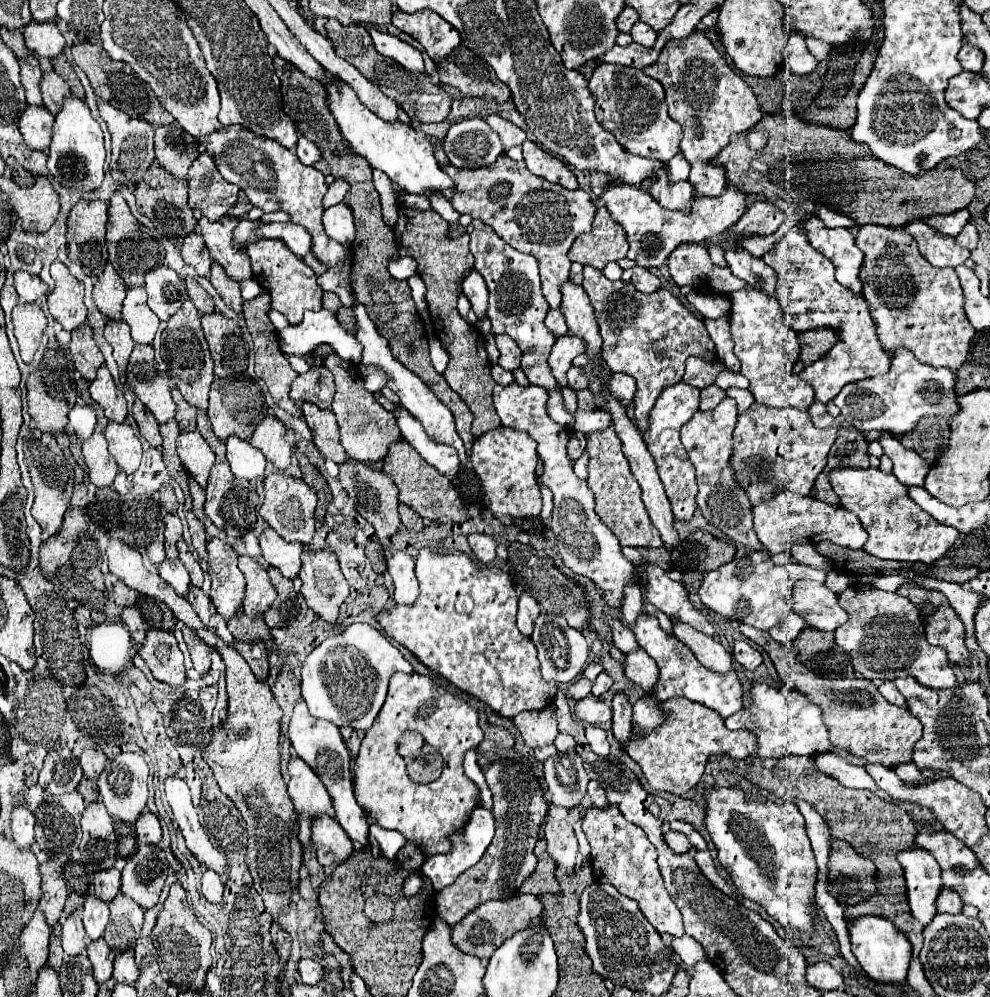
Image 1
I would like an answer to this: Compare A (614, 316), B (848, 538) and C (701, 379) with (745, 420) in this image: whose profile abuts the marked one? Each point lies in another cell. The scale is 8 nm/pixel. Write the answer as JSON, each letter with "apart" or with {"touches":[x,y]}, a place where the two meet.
{"A":"apart","B":{"touches":[783,490]},"C":"apart"}

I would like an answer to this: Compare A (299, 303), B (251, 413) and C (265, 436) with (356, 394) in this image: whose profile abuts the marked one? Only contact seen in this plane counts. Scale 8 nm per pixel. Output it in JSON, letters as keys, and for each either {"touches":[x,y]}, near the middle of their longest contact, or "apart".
{"A":"apart","B":"apart","C":"apart"}

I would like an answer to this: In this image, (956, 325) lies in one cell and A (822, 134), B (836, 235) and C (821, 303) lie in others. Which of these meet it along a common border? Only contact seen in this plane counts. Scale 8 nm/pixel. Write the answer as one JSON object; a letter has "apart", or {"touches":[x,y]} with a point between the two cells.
{"A":{"touches":[881,225]},"B":{"touches":[861,265]},"C":{"touches":[875,326]}}

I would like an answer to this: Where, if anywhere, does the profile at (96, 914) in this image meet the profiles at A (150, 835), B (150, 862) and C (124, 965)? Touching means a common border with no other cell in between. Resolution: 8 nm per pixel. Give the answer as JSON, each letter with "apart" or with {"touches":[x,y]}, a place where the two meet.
{"A":"apart","B":"apart","C":"apart"}

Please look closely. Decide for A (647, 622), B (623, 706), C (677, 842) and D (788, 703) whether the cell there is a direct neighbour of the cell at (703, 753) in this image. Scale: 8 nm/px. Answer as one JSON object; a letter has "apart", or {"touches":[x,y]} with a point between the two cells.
{"A":{"touches":[696,702]},"B":{"touches":[628,738]},"C":"apart","D":{"touches":[743,730]}}

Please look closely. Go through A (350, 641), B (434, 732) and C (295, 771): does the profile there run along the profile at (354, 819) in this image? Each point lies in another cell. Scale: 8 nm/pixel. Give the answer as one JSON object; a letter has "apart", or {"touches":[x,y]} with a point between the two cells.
{"A":{"touches":[317,717]},"B":{"touches":[359,803]},"C":{"touches":[319,779]}}

